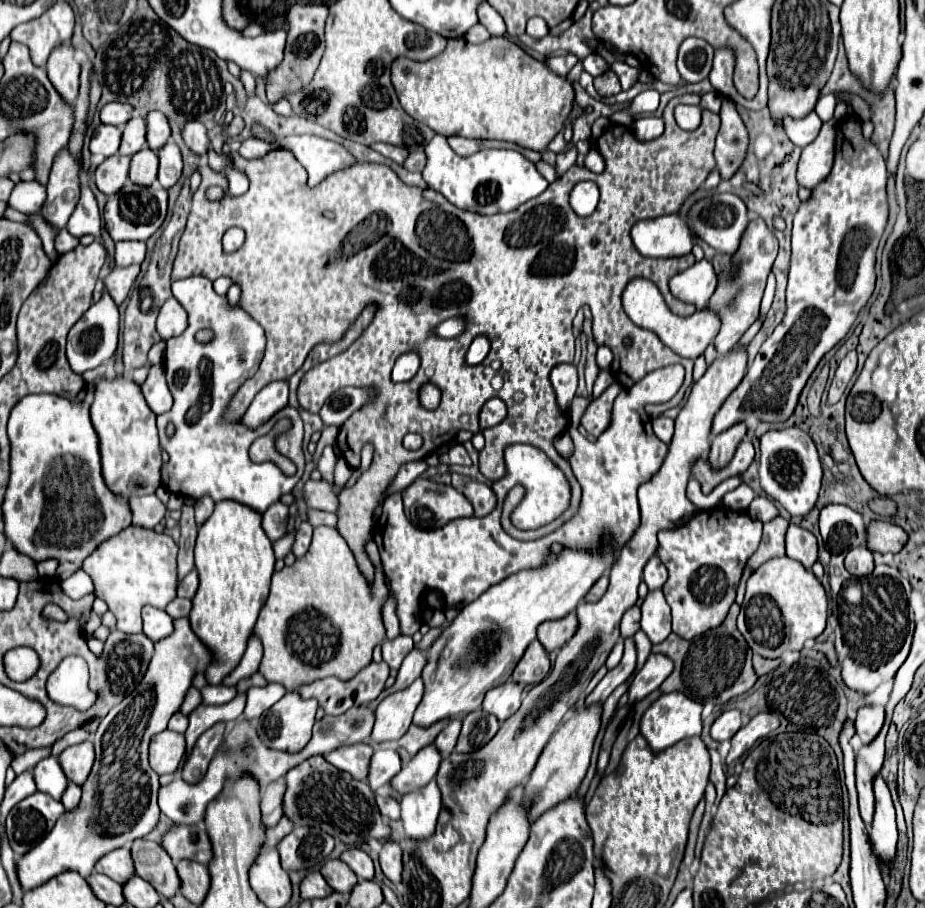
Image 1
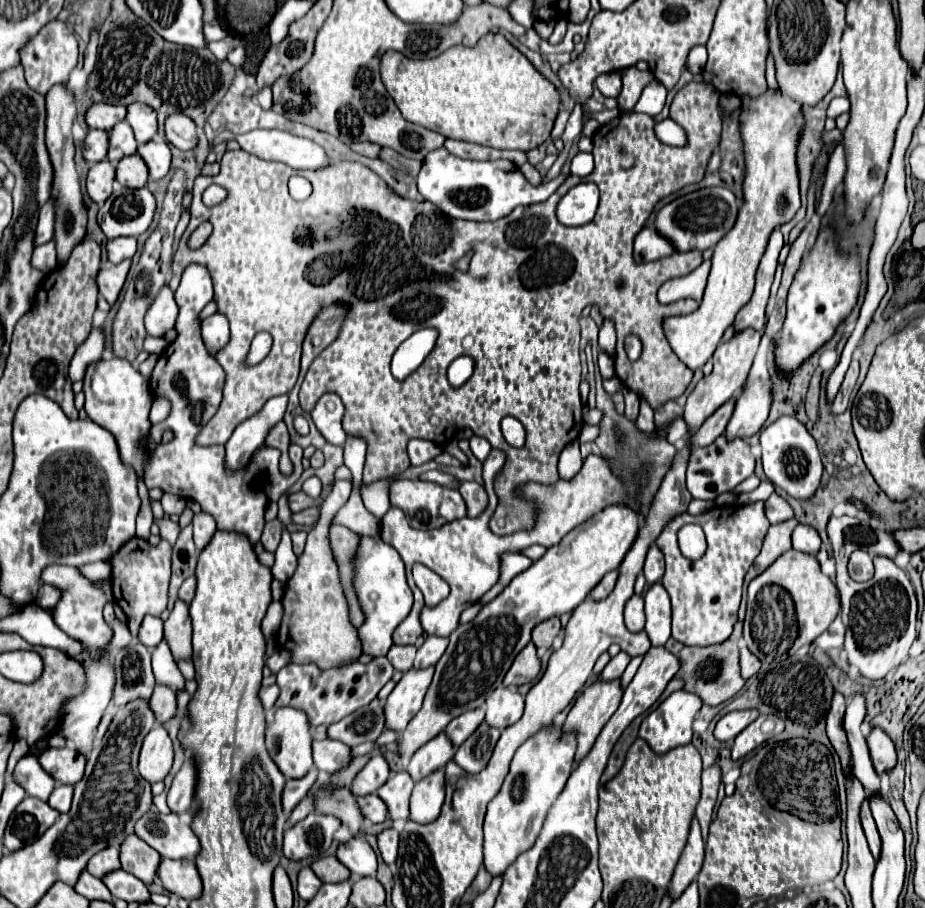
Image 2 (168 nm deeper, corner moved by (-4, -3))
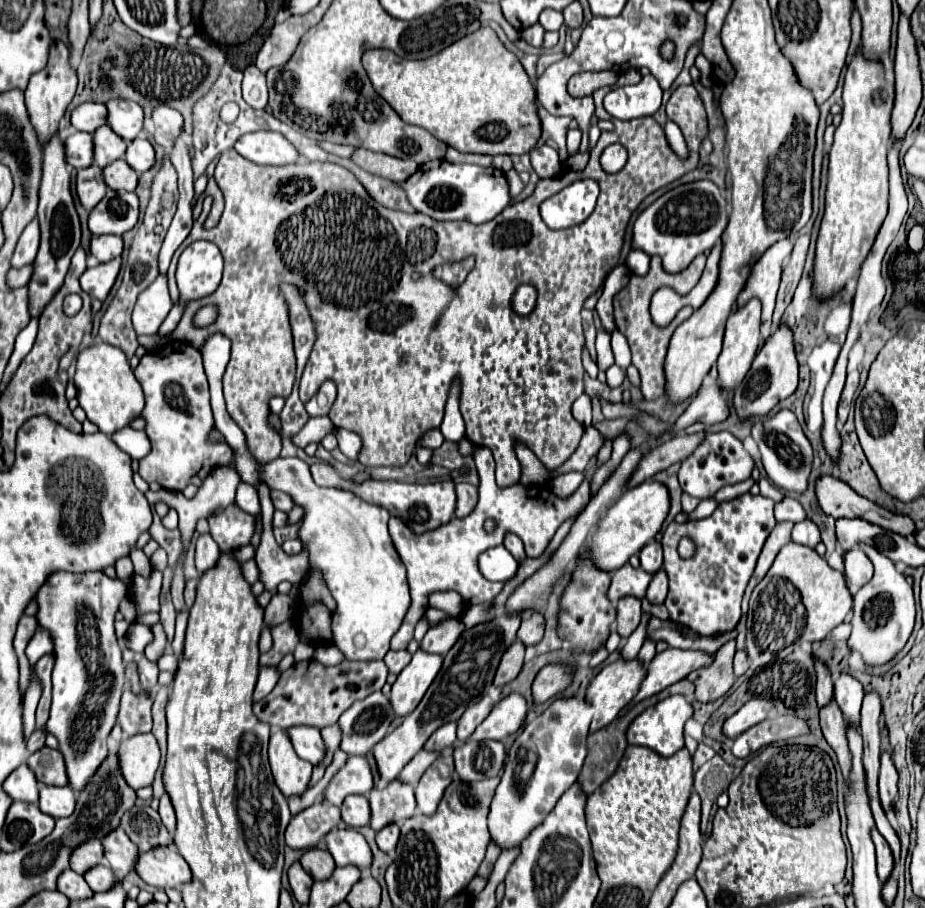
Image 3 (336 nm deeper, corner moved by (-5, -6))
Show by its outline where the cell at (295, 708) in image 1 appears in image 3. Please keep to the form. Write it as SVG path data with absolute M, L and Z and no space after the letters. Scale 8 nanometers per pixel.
M285 730L271 732L269 764L273 778L285 796L303 794L309 788L313 766L297 756Z

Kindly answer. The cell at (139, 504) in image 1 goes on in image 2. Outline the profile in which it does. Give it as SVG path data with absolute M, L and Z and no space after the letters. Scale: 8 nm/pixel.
M168 493L162 495L160 503L162 503L162 507L164 507L164 513L168 513L168 515L172 515L172 513L182 515L182 511L186 509L186 501L184 501L184 499L180 499L180 497L176 497L176 495L168 495Z

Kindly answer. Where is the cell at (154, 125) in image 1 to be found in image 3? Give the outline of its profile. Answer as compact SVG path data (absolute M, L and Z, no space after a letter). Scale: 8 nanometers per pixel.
M117 100L117 102L109 102L109 126L121 136L125 138L125 142L131 142L139 136L139 132L143 130L143 108L137 102L129 102L129 100Z

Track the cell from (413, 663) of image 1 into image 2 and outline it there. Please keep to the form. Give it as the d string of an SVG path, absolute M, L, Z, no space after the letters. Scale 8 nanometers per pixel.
M428 635L424 645L418 649L416 653L416 661L414 661L414 667L430 667L430 665L436 665L436 661L442 657L442 653L446 651L448 647L448 637L436 637L436 635Z

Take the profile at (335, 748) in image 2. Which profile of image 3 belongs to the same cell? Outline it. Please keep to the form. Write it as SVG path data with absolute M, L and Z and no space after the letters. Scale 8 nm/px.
M293 726L287 730L287 734L293 738L293 748L297 748L297 754L311 762L313 766L317 766L319 762L323 762L327 750L325 750L325 742L321 738L321 732L313 726Z

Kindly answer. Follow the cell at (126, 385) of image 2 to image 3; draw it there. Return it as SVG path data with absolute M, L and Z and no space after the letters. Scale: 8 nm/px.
M97 344L93 348L81 350L77 356L77 370L73 380L77 386L79 406L85 410L87 418L107 436L113 436L117 430L129 426L135 418L141 416L145 408L141 384L137 382L127 356L115 346Z

